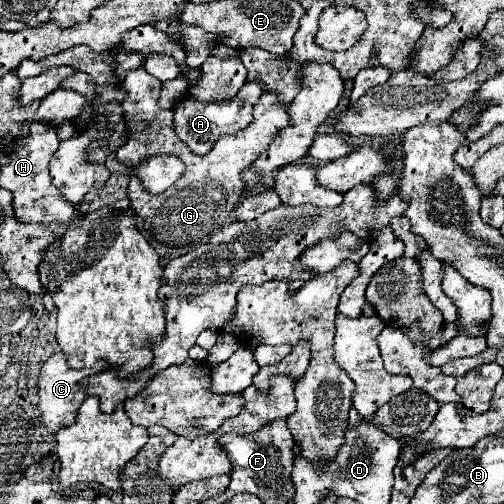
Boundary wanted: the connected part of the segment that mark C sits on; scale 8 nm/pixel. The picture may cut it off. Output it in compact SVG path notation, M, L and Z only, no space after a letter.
M56 353L52 355L40 371L40 379L38 379L38 405L40 405L40 413L42 415L52 415L52 433L56 433L60 427L74 423L76 417L76 409L78 405L86 399L86 391L82 385L82 379L90 377L90 375L98 375L102 371L108 369L106 361L98 361L94 367L90 369L72 369L68 365L68 357L64 353Z

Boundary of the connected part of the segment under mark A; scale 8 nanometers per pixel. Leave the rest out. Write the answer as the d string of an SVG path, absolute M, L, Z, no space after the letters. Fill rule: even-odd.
M246 81L244 87L230 101L224 101L224 103L196 101L192 97L186 97L178 101L178 105L174 107L174 131L190 147L192 153L206 155L220 135L228 135L228 133L236 135L252 121L252 105L260 97L260 93L262 93L262 87L258 83Z

